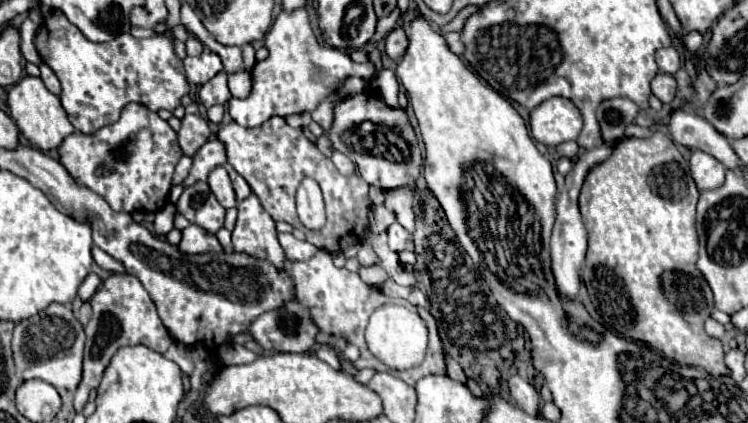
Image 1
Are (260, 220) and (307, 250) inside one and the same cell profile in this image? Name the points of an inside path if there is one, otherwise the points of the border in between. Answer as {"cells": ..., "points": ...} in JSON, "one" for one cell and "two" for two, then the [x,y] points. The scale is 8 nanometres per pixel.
{"cells":"two","points":[[279,233],[278,240],[282,245],[283,251],[285,252],[287,261],[289,263]]}

